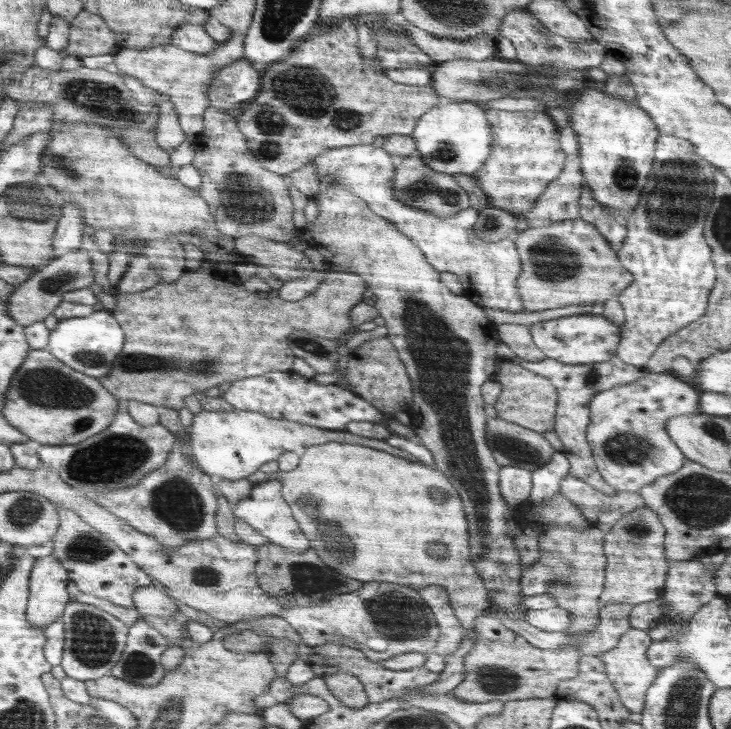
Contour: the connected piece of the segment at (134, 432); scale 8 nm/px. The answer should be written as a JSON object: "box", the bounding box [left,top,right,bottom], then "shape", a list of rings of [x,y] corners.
{"box":[37,403,175,495],"shape":[[[120,403],[114,420],[102,432],[73,445],[41,444],[37,453],[42,466],[54,471],[66,484],[88,495],[136,486],[147,474],[163,466],[174,443],[175,436],[165,426],[159,422],[138,424],[130,416],[128,407]]]}

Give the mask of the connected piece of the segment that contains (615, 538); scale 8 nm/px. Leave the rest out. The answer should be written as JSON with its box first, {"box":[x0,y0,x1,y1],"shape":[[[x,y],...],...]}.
{"box":[599,505,669,608],"shape":[[[646,505],[623,514],[604,535],[606,553],[606,584],[600,596],[599,606],[627,603],[633,608],[652,602],[660,596],[665,585],[669,562],[664,554],[666,529],[660,517]]]}

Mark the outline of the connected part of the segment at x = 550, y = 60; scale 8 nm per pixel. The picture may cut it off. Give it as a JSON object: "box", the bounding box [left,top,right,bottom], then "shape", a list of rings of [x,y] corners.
{"box":[497,8,608,70],"shape":[[[526,8],[514,9],[502,17],[498,27],[497,38],[506,38],[512,42],[518,62],[533,64],[534,66],[553,66],[558,70],[582,70],[599,64],[608,56],[607,50],[596,41],[591,43],[575,43],[566,37],[550,32],[535,16]]]}

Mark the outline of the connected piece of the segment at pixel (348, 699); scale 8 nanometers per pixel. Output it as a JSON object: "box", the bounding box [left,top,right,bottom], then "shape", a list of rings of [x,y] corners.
{"box":[324,672,369,708],"shape":[[[336,672],[334,676],[324,678],[324,681],[329,691],[346,706],[360,708],[369,703],[361,680],[352,674]]]}

